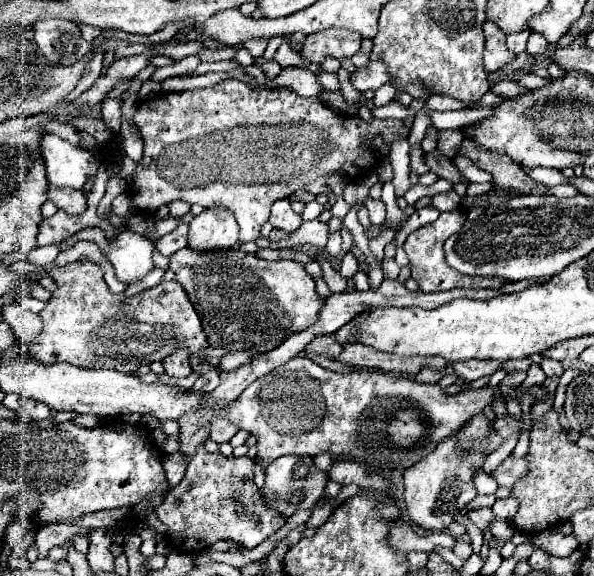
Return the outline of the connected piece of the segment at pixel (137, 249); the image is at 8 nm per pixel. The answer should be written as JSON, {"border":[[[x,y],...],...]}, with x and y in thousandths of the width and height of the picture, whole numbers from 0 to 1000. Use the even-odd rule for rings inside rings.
{"border":[[[165,394],[143,396],[111,413],[104,422],[103,436],[109,436],[138,417],[153,417],[168,429],[172,441],[192,462],[195,479],[205,490],[222,493],[232,483],[246,479],[259,465],[259,458],[256,458],[259,424],[232,403],[212,399],[199,410],[199,417],[192,424],[180,424],[172,398]]]}

